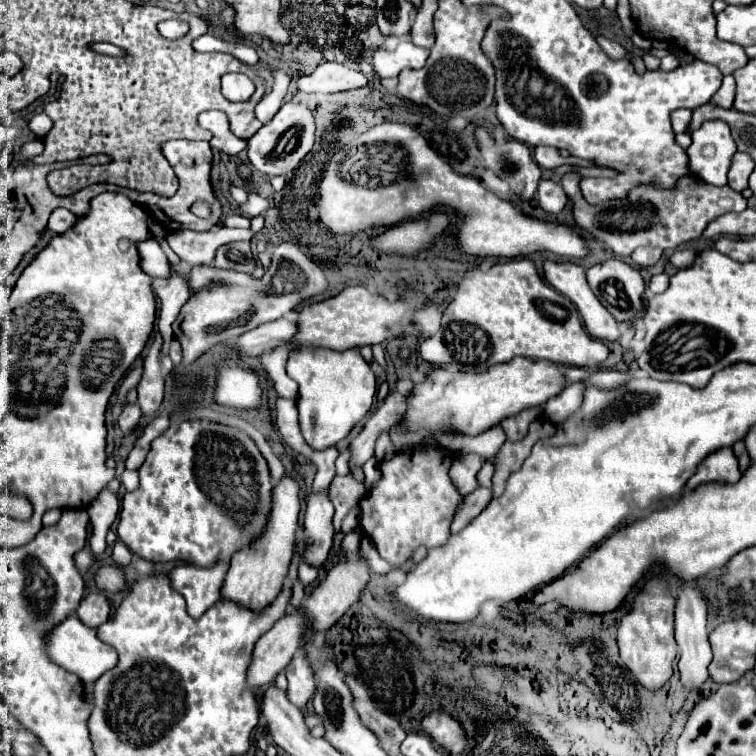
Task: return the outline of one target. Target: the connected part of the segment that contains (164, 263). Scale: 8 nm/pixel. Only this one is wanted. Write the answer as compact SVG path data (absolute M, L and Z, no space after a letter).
M153 237L139 243L139 255L141 255L141 267L147 275L151 275L151 277L169 275L169 261Z

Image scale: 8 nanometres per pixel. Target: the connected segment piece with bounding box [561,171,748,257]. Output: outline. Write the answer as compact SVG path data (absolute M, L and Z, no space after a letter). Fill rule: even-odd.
M565 173L561 179L561 187L567 197L573 201L573 219L579 229L593 235L607 249L611 249L619 257L629 257L637 247L677 247L691 239L697 239L707 223L727 211L744 211L747 199L733 190L729 185L717 187L703 183L699 177L687 175L681 177L673 189L659 189L655 185L639 185L629 191L625 199L607 201L607 205L589 205L579 189L581 183L579 173ZM653 223L653 231L647 227Z

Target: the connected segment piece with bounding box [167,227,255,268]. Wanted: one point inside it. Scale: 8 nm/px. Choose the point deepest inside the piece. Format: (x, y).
(196, 248)

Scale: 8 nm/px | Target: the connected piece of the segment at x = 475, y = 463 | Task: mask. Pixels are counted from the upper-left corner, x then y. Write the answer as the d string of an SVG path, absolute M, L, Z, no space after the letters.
M473 453L457 455L453 459L453 465L449 469L449 477L461 495L467 495L479 487L475 477L477 477L481 465L483 465L483 459Z

